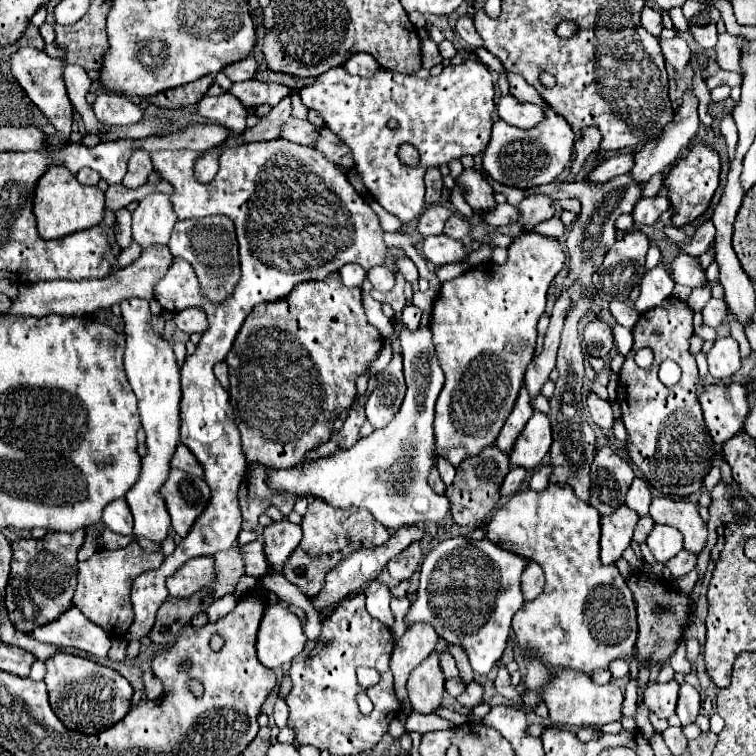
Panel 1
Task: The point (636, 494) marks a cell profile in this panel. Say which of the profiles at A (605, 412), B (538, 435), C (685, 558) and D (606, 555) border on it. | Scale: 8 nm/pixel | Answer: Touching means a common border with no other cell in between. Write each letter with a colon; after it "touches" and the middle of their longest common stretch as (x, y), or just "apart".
A: apart
B: apart
C: apart
D: touches (632, 509)

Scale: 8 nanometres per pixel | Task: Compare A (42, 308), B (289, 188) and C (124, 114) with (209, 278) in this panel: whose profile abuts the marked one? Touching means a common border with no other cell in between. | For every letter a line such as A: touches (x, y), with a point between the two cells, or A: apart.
A: touches (170, 251)
B: touches (193, 268)
C: apart

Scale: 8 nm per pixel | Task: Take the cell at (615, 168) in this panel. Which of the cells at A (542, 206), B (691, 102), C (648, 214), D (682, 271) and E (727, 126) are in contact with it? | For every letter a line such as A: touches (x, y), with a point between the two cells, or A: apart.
A: apart
B: touches (632, 161)
C: apart
D: apart
E: apart

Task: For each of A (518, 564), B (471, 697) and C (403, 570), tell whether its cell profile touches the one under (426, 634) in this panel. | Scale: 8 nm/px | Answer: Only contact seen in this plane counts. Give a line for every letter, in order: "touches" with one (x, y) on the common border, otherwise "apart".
A: touches (430, 626)
B: apart
C: apart

